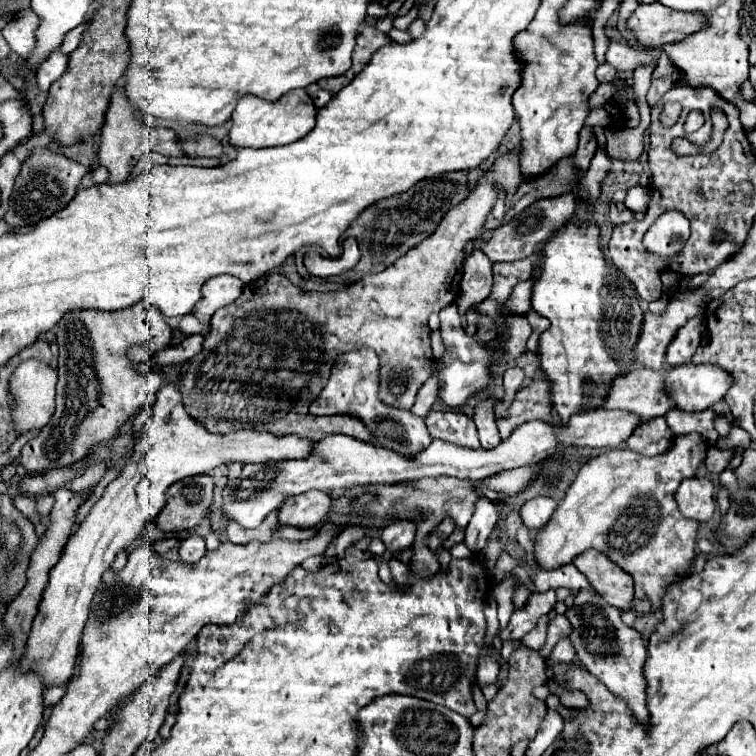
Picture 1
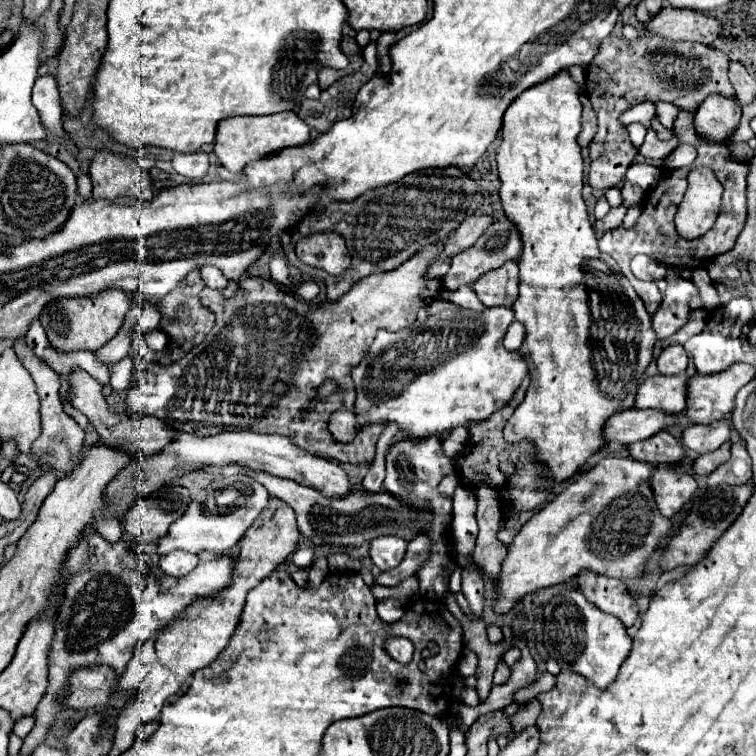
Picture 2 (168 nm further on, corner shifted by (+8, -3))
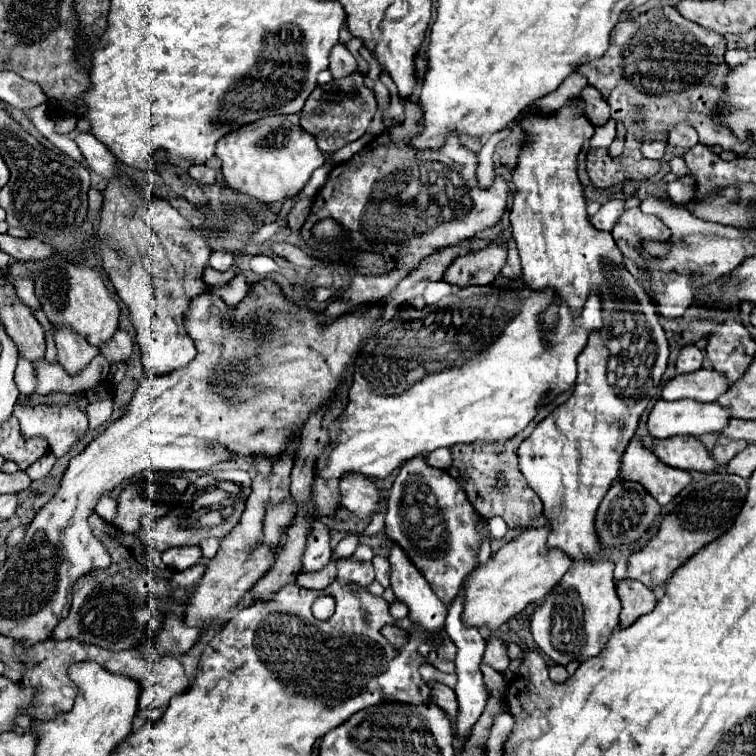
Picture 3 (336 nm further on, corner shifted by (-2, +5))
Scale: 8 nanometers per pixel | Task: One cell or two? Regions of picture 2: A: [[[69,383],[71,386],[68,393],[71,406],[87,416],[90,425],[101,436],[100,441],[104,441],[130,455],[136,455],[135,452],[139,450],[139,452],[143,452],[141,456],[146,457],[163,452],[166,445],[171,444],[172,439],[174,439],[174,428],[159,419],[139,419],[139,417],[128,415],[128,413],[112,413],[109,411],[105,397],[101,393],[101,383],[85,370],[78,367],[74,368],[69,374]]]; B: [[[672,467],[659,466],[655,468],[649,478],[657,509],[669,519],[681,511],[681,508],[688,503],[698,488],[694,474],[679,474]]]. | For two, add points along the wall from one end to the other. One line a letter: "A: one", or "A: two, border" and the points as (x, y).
A: one
B: one

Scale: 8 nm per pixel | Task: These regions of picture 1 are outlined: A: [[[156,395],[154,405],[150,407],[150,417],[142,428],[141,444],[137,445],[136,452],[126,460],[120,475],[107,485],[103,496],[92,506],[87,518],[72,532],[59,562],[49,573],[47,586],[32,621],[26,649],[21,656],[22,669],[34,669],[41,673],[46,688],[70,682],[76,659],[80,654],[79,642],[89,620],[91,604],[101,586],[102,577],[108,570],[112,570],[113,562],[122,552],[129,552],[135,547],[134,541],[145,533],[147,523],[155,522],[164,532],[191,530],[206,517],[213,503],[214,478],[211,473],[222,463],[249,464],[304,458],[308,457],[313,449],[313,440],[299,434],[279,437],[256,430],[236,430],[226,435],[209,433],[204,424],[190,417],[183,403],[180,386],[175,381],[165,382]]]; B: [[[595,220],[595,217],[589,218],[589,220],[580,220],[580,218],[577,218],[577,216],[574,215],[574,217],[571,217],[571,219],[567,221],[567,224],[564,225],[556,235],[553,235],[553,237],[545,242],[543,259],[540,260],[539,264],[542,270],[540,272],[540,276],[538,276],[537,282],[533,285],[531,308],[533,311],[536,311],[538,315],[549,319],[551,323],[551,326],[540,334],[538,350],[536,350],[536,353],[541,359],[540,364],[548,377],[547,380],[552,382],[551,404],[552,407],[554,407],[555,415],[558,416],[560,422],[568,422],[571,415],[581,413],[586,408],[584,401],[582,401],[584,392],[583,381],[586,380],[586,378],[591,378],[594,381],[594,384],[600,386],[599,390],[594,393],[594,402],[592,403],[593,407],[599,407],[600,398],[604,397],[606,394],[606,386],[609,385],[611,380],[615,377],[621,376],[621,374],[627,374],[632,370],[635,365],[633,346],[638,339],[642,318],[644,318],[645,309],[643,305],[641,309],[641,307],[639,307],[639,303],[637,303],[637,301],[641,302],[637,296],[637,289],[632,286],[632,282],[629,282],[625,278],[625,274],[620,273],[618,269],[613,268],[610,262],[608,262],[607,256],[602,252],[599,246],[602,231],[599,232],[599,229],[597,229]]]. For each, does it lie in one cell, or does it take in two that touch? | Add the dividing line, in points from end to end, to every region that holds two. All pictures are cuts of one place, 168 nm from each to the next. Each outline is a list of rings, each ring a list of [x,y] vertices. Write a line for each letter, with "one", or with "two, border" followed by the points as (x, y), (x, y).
A: two, border (210, 473), (194, 474), (173, 482), (166, 489), (165, 503), (156, 516), (155, 521)
B: one

